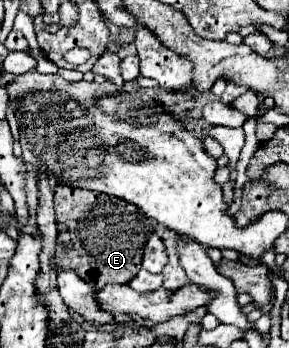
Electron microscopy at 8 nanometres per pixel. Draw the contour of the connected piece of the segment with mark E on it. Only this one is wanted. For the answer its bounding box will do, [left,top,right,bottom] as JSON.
[54,186,158,288]

